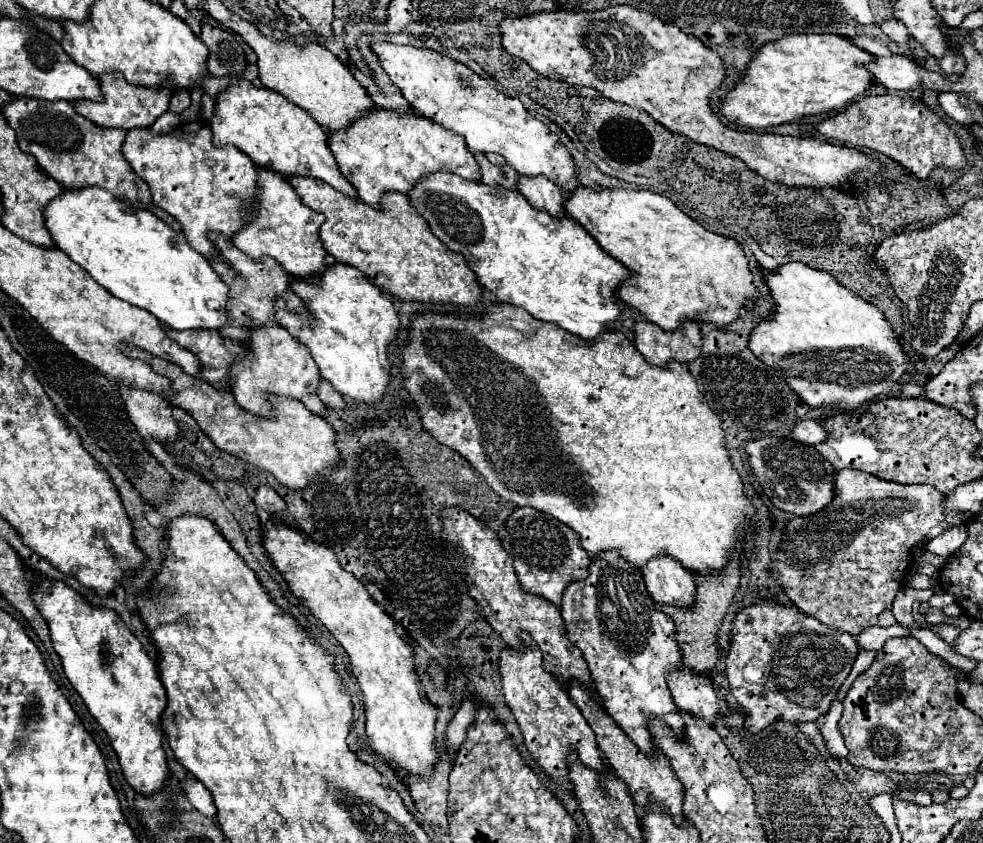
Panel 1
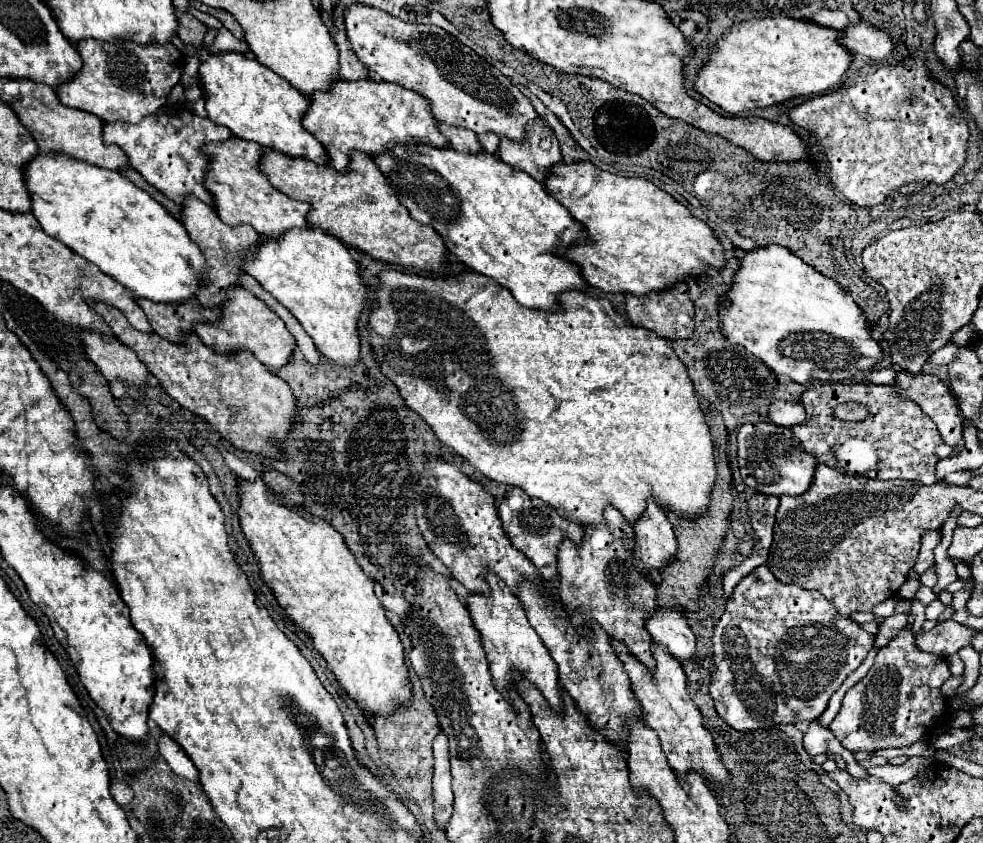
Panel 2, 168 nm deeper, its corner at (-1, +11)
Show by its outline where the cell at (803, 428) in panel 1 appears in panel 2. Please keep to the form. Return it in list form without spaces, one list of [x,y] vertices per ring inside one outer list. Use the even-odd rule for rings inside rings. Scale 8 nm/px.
[[[774,401],[770,405],[770,419],[776,425],[792,427],[806,421],[806,409],[800,403],[786,403],[786,401]]]

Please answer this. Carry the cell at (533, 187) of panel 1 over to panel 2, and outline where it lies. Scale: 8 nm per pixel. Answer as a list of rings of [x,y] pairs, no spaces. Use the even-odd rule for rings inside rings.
[[[544,119],[536,121],[536,125],[528,125],[528,141],[524,141],[524,145],[504,141],[502,137],[498,155],[510,167],[528,173],[540,183],[544,183],[550,169],[562,161],[558,139]]]

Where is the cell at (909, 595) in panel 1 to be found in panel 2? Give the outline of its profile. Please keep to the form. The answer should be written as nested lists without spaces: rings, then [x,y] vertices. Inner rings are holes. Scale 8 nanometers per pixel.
[[[896,613],[896,615],[890,615],[886,617],[886,621],[882,623],[878,635],[876,635],[876,643],[874,647],[884,647],[892,637],[896,637],[896,633],[900,629],[904,629],[908,625],[908,613]]]

